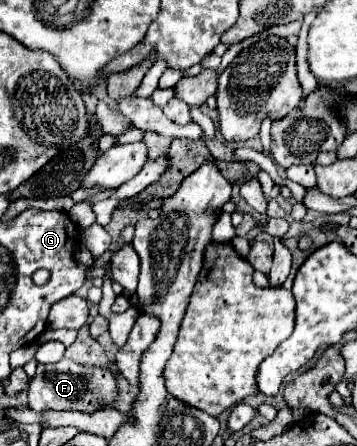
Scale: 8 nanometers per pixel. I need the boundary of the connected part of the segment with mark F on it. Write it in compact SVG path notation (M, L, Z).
M66 357L58 363L38 363L36 375L28 383L28 407L32 407L34 411L62 409L62 411L94 413L104 405L112 403L114 397L116 397L116 381L110 371L100 367L84 367Z

